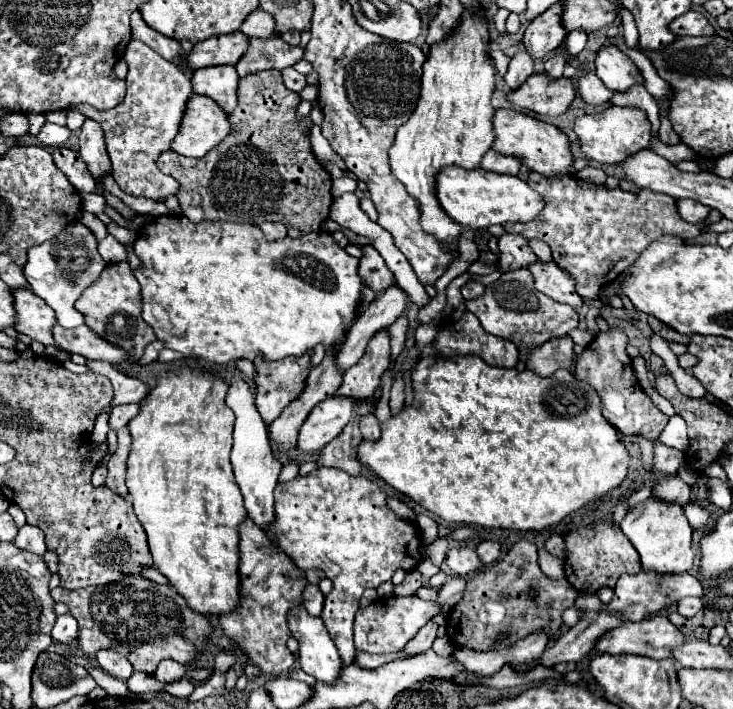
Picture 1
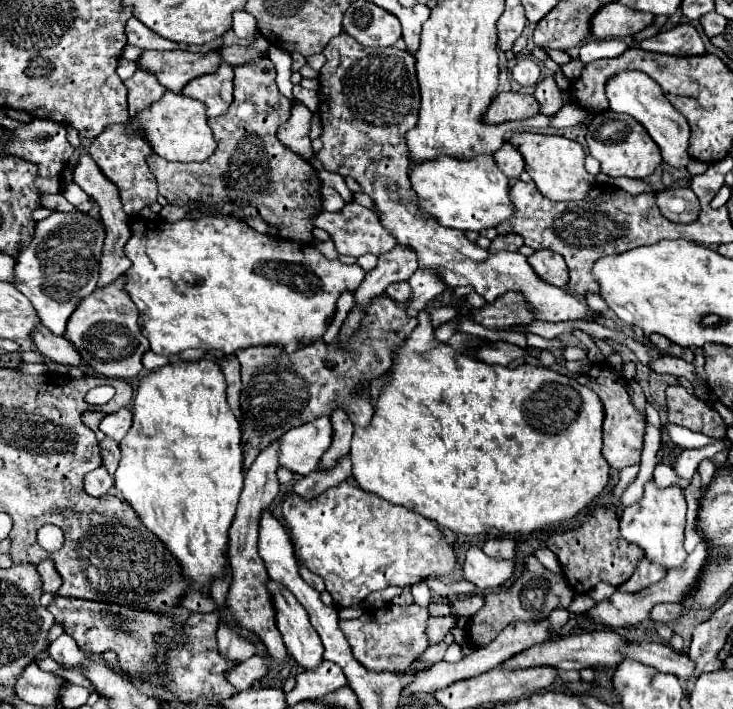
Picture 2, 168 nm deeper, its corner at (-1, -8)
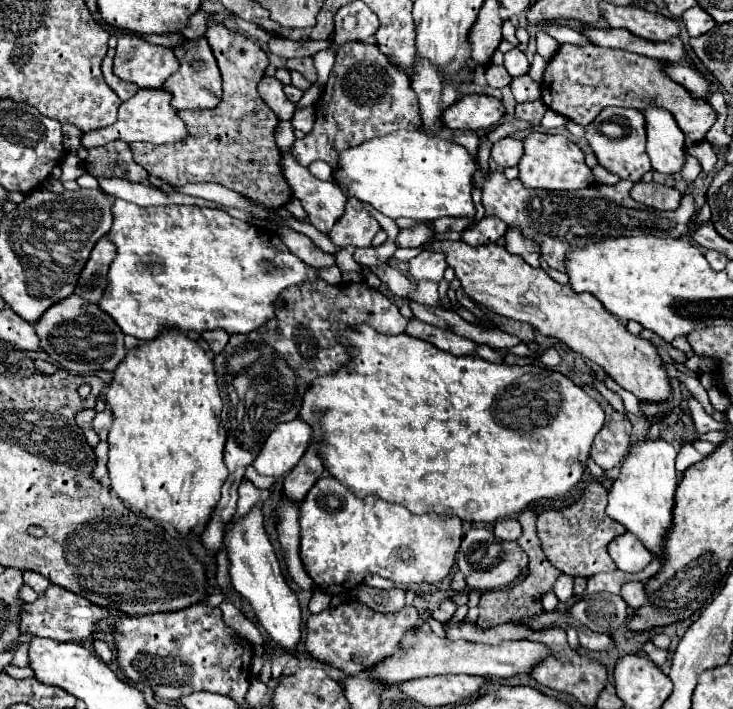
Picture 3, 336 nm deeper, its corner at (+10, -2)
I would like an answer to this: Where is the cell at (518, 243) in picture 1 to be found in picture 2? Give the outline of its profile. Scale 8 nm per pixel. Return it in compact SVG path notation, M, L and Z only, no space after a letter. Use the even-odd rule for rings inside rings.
M509 233L509 235L497 235L495 241L491 243L489 253L499 253L499 251L519 251L523 247L523 237Z

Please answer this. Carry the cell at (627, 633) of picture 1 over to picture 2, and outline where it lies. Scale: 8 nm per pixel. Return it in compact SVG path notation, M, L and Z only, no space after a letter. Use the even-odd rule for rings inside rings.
M583 631L577 635L561 637L555 641L545 641L535 645L533 649L527 649L523 653L517 653L509 661L505 661L505 667L509 669L523 669L523 667L533 667L533 665L553 665L557 669L587 669L587 667L615 667L619 665L623 657L623 645L629 645L625 637L621 637L615 631Z

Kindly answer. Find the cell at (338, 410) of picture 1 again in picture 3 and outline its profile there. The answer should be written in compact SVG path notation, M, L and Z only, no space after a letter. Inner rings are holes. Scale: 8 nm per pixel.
M302 419L280 423L272 435L268 435L260 455L252 463L260 475L280 477L292 471L310 445L312 429Z

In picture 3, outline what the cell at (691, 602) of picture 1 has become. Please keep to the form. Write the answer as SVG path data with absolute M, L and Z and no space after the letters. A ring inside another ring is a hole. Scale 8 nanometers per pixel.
M626 581L626 583L622 585L620 595L626 599L626 603L628 603L632 609L640 607L640 605L644 603L644 599L646 599L646 595L644 595L644 585L642 585L640 581Z

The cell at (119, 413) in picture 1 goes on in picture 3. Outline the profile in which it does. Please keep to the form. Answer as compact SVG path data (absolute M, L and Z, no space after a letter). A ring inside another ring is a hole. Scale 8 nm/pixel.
M104 409L102 413L96 413L96 417L94 417L94 431L98 433L100 441L104 441L108 437L108 429L112 425L112 419L114 417L112 417L110 409Z

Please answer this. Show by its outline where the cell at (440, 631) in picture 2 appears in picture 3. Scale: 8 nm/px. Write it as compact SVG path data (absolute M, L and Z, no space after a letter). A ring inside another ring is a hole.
M444 599L444 601L440 603L440 607L432 613L432 617L434 617L436 621L440 621L440 623L446 623L446 621L452 619L454 611L456 611L456 605L452 603L452 599Z

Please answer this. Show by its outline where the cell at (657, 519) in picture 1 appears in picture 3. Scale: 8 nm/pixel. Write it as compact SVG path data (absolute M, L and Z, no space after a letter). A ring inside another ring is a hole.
M640 439L630 445L628 457L620 465L620 475L612 483L608 493L606 513L622 523L626 531L634 533L650 553L660 553L672 525L672 509L674 509L674 491L678 485L674 459L676 449L664 439Z

